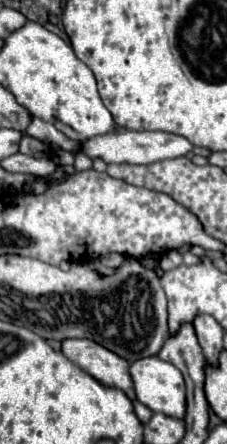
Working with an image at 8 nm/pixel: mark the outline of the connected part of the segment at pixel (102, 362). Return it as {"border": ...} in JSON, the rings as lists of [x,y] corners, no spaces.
{"border":[[[66,338],[66,342],[62,342],[62,354],[98,382],[124,390],[128,398],[134,400],[134,410],[140,422],[146,424],[152,418],[152,410],[134,398],[128,362],[124,358],[116,356],[104,346],[98,346],[98,342],[90,342],[88,338]]]}

